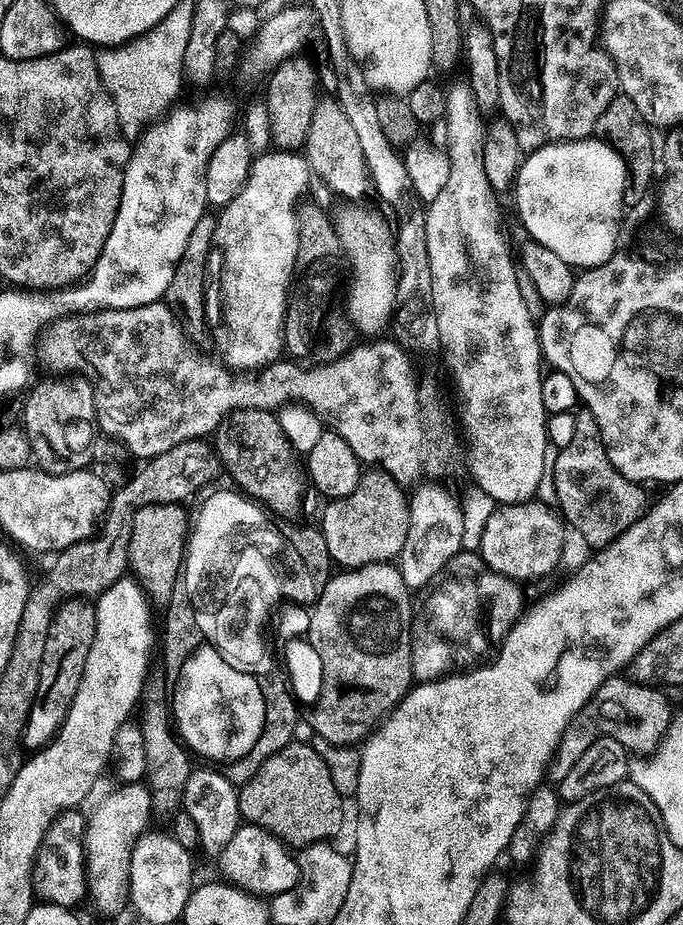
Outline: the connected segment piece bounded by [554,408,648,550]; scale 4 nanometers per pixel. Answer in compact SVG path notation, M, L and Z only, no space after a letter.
M582 408L575 413L575 420L574 437L568 446L559 449L556 458L554 470L556 504L565 523L571 529L573 527L576 530L577 534L590 546L589 549L599 550L622 536L638 518L644 515L648 506L645 494L647 491L641 485L626 479L624 475L618 474L618 470L614 469L608 451L605 450L602 442L594 414Z

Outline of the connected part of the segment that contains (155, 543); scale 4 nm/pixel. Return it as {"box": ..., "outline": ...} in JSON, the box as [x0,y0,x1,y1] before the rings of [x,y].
{"box":[128,503,190,610],"outline":[[[183,503],[179,504],[147,504],[134,514],[134,526],[130,530],[130,550],[128,551],[128,566],[144,595],[148,598],[149,605],[164,610],[168,603],[177,595],[178,585],[182,580],[184,554],[190,531],[190,512]]]}

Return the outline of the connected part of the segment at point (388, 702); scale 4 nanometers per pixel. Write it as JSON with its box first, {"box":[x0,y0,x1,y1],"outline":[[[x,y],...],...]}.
{"box":[306,562,413,746],"outline":[[[392,562],[367,564],[337,573],[325,582],[316,605],[310,608],[306,639],[322,660],[324,677],[321,693],[311,705],[312,713],[309,716],[307,713],[306,720],[312,723],[319,739],[356,746],[413,687],[412,645],[404,642],[401,648],[396,648],[396,639],[406,628],[410,589],[399,567]]]}

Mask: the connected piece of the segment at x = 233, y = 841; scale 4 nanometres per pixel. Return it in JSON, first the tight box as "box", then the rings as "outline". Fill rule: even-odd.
{"box":[218,822,300,898],"outline":[[[244,822],[241,823],[240,828],[234,834],[234,838],[230,838],[230,842],[226,842],[224,849],[218,853],[220,872],[224,875],[221,877],[234,887],[241,888],[243,892],[250,892],[252,895],[261,898],[271,898],[290,890],[298,882],[300,866],[297,857],[291,856],[291,854],[293,855],[285,843],[277,838],[274,833],[270,833],[257,825]]]}

